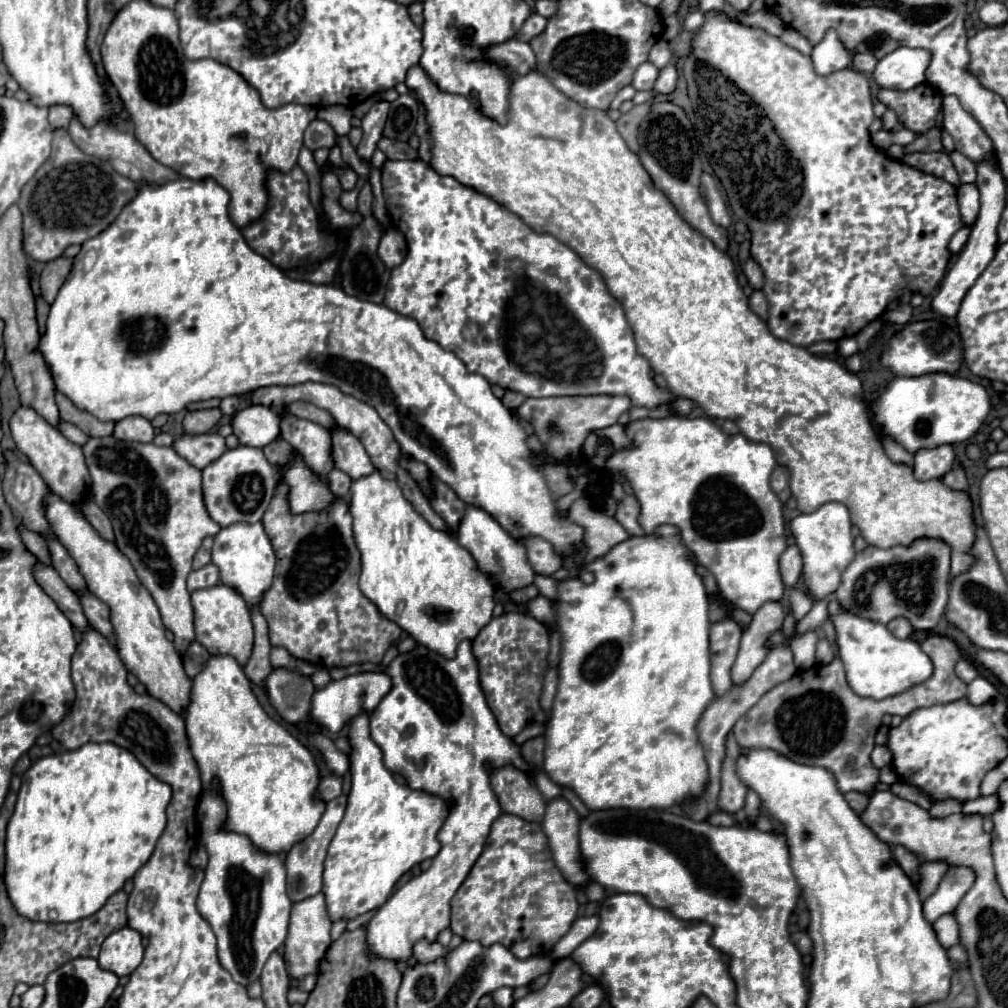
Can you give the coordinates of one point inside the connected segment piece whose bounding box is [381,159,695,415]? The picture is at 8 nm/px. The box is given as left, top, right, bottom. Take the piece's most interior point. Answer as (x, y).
(472, 279)

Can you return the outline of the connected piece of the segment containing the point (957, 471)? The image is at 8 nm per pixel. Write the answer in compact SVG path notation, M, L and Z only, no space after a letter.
M955 465L945 477L943 477L943 483L951 489L967 489L967 477L965 477L965 471L961 465Z

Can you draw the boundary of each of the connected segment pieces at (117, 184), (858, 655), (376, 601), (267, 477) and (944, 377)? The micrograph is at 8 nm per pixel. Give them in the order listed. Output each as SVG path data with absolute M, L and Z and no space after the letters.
M57 129L53 133L49 161L23 187L21 199L17 201L23 213L25 253L43 263L61 257L69 245L81 245L105 231L135 195L137 185L131 179L119 175L109 161L101 161L99 157L81 151L65 129Z
M829 601L829 619L835 625L839 659L843 661L849 687L857 695L871 699L885 699L931 677L933 673L931 659L921 651L917 641L897 639L889 633L885 625L857 617L853 613L845 613L845 609L837 605L837 601Z
M377 471L353 481L349 511L353 515L353 535L361 553L361 593L393 623L407 631L419 645L433 649L445 659L455 657L461 641L473 641L477 633L493 619L495 587L483 571L477 569L473 555L445 531L433 529L415 509L405 501L397 481L383 479Z
M239 445L237 449L227 449L217 461L203 469L203 497L205 507L215 523L229 527L237 521L257 523L263 519L269 501L277 489L277 471L265 459L263 451L257 447Z
M929 373L921 377L895 377L889 383L889 389L883 389L881 397L871 405L871 409L875 415L875 423L881 423L887 435L895 437L909 453L915 453L921 447L937 447L943 443L953 445L975 435L989 413L989 397L981 385L971 383L959 375Z

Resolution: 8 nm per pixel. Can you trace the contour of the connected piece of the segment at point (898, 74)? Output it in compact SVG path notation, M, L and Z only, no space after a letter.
M899 47L877 63L873 71L875 83L883 89L911 89L919 83L925 83L929 61L931 53L927 49Z

